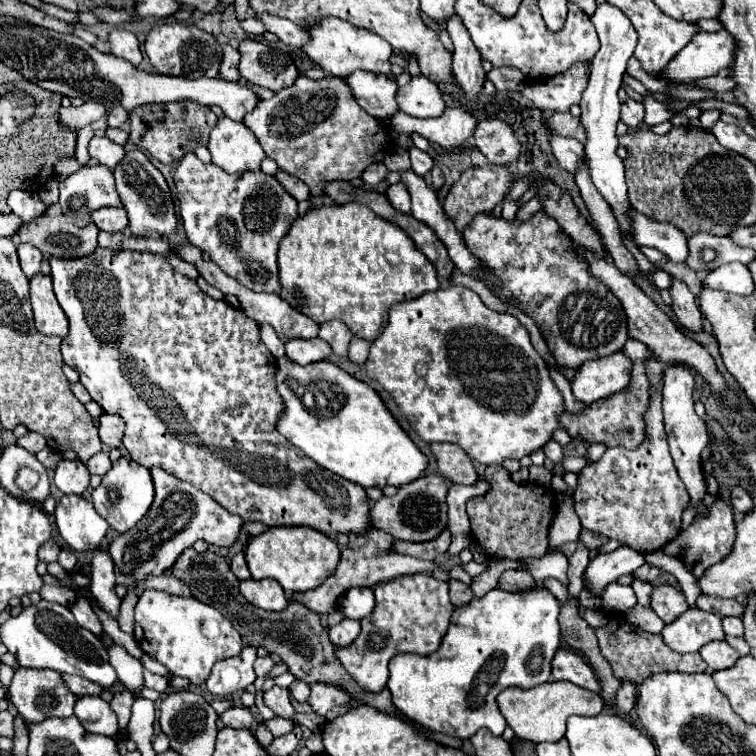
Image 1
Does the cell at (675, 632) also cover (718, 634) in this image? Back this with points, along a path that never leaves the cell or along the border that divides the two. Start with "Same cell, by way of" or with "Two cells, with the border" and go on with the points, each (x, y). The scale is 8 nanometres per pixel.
Same cell, by way of (706, 636)

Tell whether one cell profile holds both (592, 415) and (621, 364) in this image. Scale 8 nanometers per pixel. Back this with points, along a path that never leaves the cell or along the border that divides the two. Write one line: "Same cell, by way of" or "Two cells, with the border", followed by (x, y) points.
Two cells, with the border (587, 406), (600, 399), (627, 390), (629, 387), (632, 378), (632, 358), (628, 357), (625, 351), (621, 351)

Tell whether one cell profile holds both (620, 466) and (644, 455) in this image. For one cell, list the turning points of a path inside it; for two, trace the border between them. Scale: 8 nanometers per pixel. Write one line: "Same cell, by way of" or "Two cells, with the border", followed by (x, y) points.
Same cell, by way of (620, 454)

